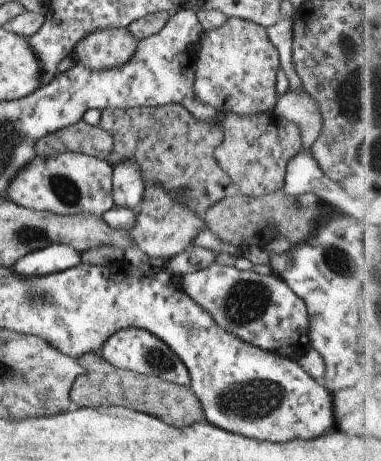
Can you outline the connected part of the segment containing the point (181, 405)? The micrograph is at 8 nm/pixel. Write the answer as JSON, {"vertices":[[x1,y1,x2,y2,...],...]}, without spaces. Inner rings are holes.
{"vertices":[[100,352,84,354,76,360,85,371,74,379,71,387,70,397,75,407,126,406,156,416,176,428,204,421,201,403,190,387,170,383,154,374,146,375,114,367,102,357]]}

